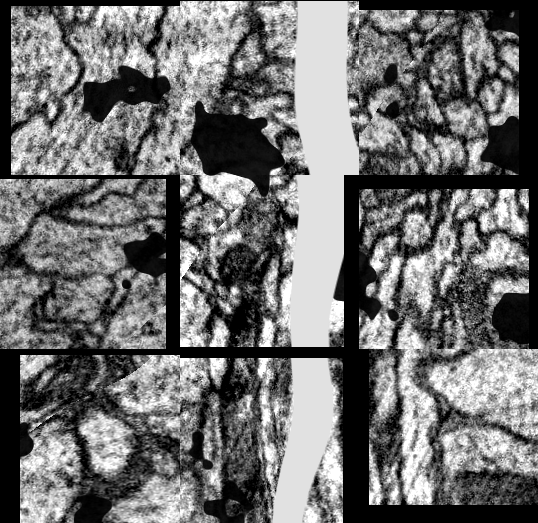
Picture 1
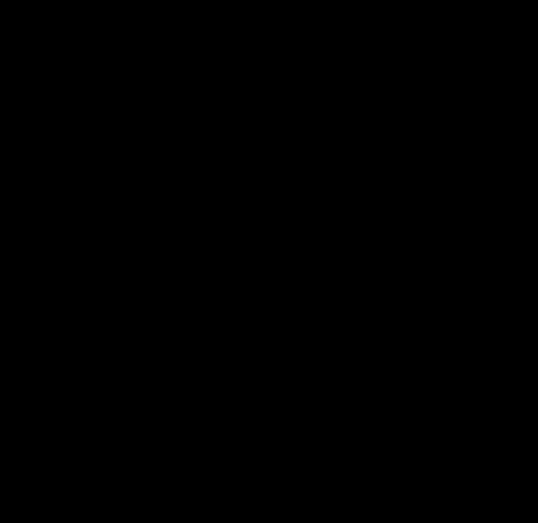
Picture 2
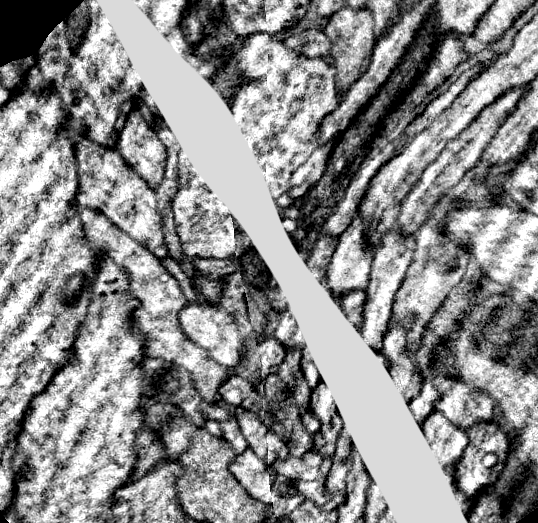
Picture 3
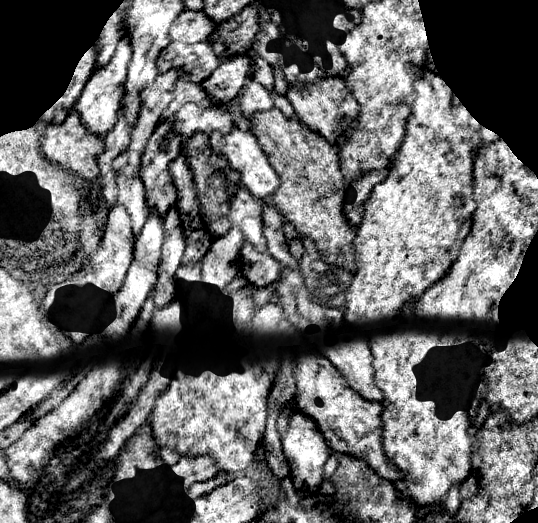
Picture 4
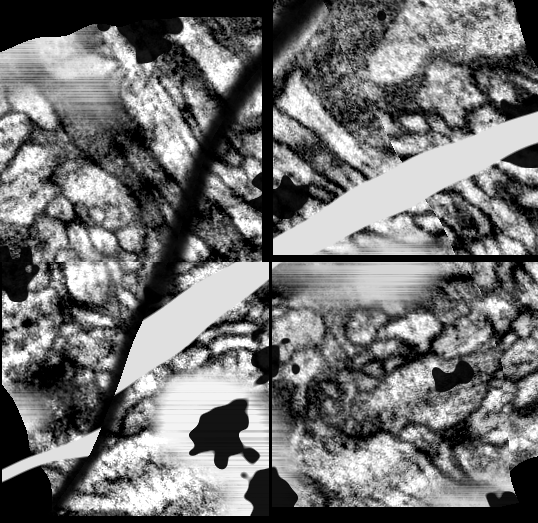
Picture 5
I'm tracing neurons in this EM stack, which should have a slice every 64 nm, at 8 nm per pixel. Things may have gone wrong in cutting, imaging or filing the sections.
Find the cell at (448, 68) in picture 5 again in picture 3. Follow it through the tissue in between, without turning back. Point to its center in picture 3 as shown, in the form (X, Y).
(460, 405)

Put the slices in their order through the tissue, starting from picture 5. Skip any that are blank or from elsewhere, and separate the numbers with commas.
5, 4, 3, 1

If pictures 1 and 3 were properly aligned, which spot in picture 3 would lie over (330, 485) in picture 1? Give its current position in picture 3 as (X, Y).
(457, 112)

